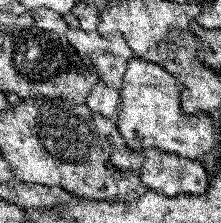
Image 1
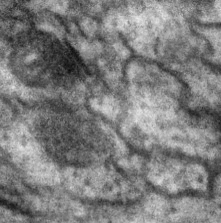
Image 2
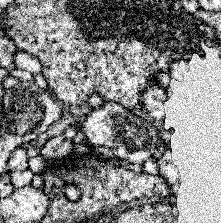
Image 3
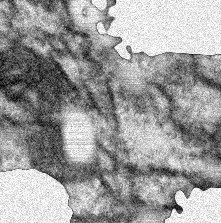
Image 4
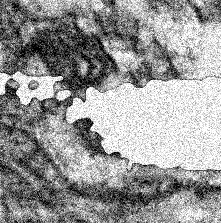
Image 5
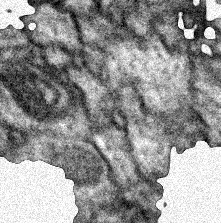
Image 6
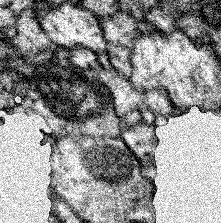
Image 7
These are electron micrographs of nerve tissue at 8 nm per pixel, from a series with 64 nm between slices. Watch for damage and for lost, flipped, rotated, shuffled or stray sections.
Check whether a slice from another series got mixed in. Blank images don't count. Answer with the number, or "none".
3

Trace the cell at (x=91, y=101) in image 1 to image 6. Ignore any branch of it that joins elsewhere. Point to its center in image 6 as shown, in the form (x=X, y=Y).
(x=113, y=143)

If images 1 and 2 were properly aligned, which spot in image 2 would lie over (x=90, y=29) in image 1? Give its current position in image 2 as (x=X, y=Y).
(x=87, y=30)

